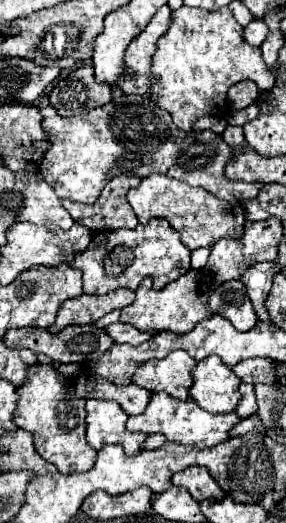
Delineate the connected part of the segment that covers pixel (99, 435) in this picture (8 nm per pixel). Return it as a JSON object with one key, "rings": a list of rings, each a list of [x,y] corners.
{"rings":[[[86,400],[86,412],[88,412],[88,416],[86,416],[86,438],[94,450],[100,450],[108,444],[120,444],[128,456],[134,456],[142,450],[146,434],[126,430],[124,424],[128,420],[128,414],[116,402],[112,402],[112,400]]]}

